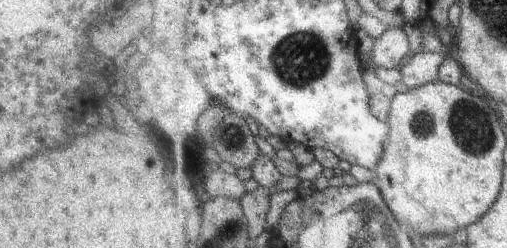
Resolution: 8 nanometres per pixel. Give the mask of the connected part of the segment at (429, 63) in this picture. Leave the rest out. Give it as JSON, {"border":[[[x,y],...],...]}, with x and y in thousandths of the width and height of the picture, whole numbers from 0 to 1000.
{"border":[[[832,206],[813,222],[813,242],[795,274],[797,335],[811,359],[870,323],[868,290],[884,226],[876,210]]]}

